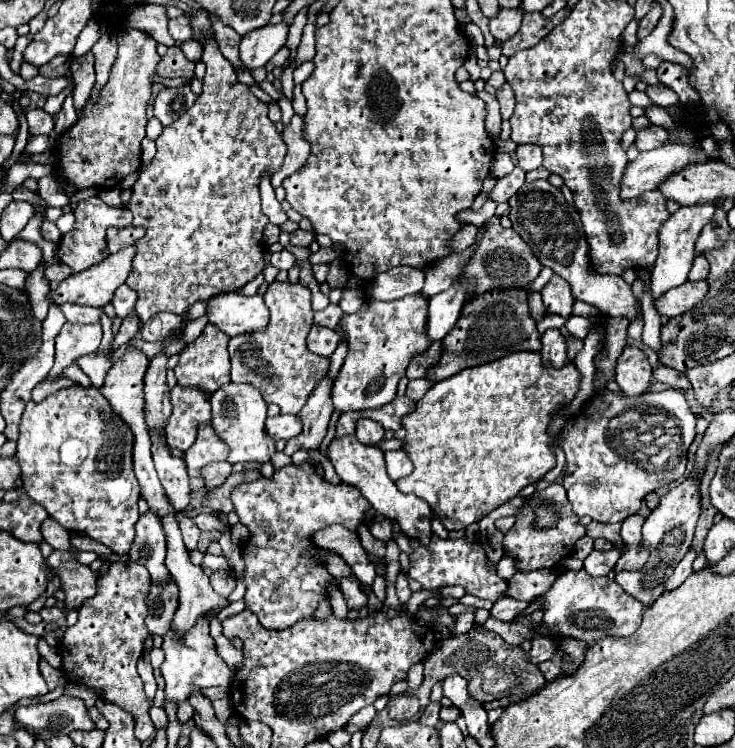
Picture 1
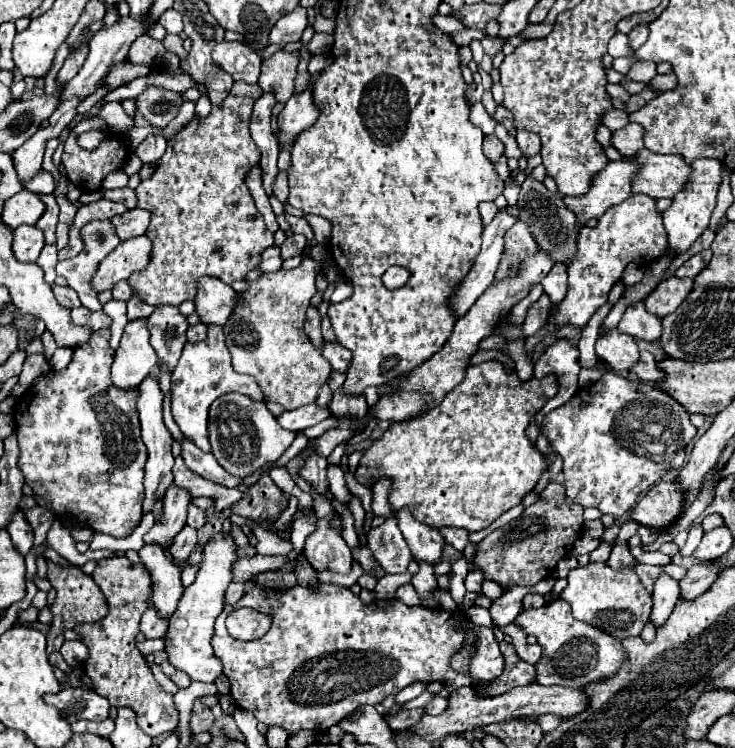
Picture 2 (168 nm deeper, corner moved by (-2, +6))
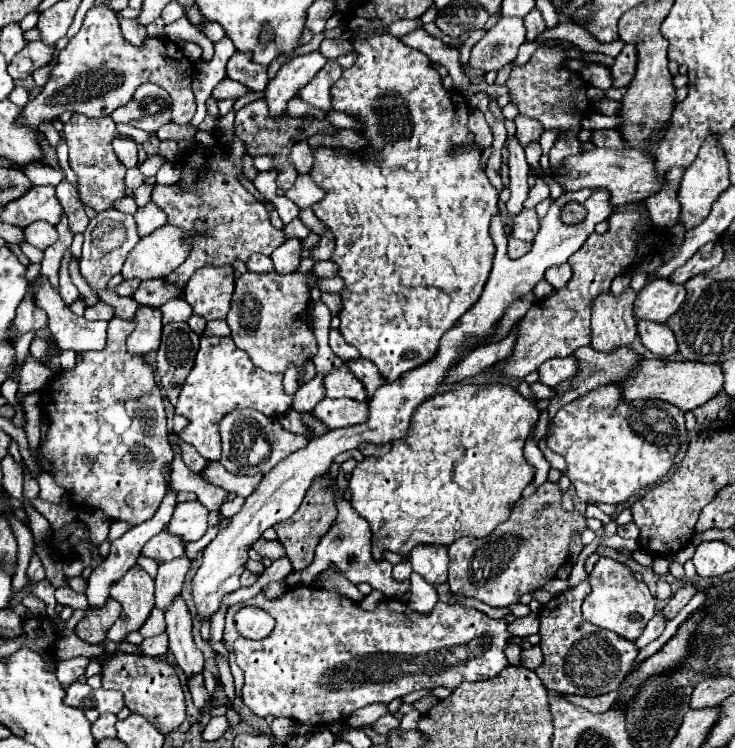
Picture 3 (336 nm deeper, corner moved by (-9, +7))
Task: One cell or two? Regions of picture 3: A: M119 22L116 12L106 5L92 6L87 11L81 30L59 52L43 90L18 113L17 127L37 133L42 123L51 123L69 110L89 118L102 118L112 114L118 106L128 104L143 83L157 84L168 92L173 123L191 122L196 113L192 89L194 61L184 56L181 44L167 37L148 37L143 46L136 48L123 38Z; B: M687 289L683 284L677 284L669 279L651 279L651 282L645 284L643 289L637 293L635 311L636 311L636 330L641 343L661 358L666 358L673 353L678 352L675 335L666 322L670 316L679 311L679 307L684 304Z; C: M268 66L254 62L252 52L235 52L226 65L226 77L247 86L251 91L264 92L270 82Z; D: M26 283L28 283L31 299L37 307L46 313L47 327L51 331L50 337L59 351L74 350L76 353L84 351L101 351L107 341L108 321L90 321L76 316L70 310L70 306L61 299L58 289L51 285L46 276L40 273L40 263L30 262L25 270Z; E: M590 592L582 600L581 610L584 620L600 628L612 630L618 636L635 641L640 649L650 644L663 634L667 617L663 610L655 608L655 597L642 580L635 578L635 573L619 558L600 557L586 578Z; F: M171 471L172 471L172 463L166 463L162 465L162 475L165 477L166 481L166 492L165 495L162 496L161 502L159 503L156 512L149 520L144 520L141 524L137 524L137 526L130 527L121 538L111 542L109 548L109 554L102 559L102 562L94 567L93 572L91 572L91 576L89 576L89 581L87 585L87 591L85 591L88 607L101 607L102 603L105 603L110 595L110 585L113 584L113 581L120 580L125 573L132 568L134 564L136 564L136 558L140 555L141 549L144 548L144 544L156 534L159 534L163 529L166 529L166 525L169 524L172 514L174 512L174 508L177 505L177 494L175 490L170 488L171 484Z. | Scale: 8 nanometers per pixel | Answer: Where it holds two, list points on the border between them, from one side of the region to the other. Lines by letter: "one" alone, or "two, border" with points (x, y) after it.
A: one
B: two, border (636, 319), (641, 318), (665, 323)
C: one
D: one
E: two, border (656, 609), (645, 625), (636, 641)
F: one

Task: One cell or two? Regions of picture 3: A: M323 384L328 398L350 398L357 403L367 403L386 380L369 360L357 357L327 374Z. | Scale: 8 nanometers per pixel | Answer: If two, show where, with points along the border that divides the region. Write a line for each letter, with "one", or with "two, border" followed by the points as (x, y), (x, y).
A: two, border (345, 364), (364, 385), (369, 397)

